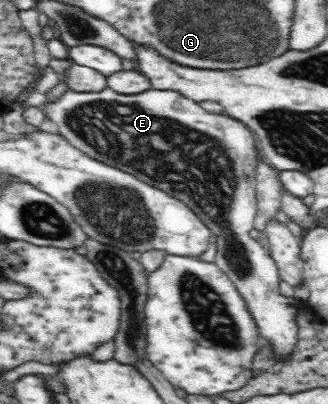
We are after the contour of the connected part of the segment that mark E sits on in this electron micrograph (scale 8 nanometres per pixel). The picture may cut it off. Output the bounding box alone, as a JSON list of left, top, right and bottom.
[42,88,302,363]

